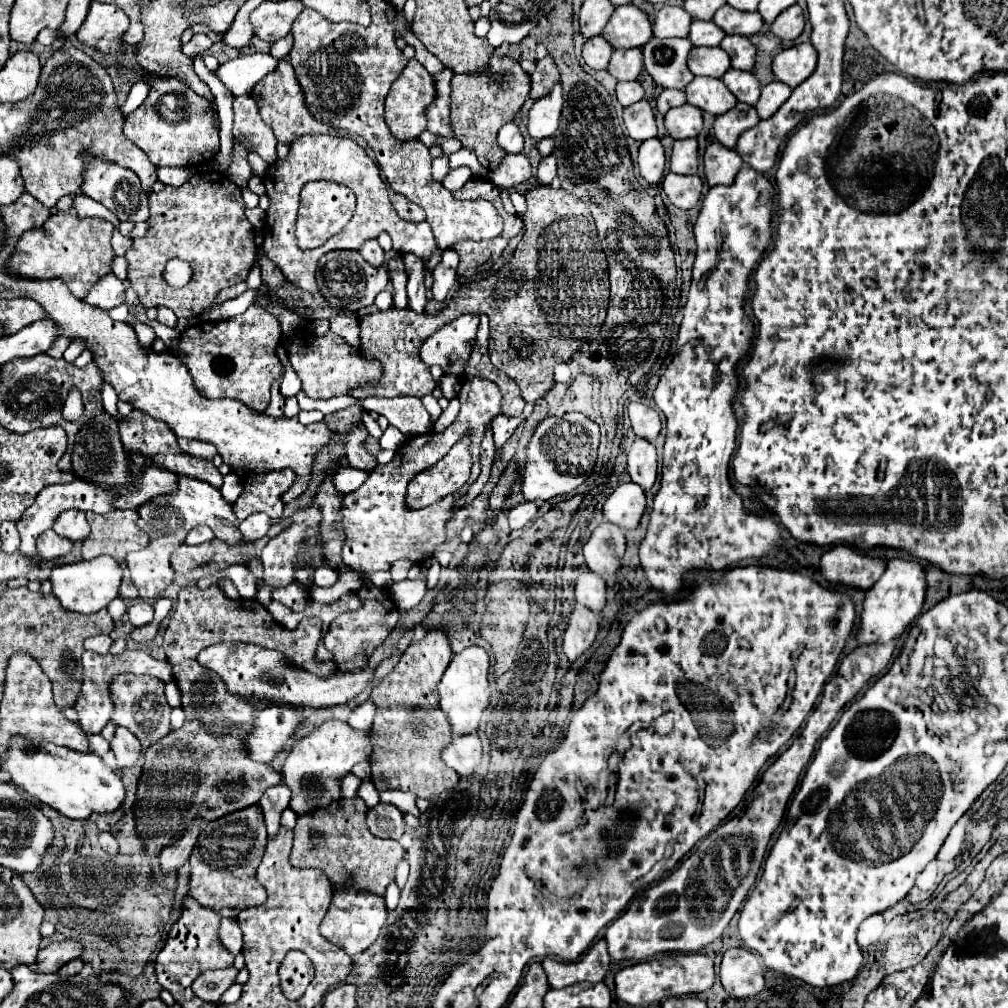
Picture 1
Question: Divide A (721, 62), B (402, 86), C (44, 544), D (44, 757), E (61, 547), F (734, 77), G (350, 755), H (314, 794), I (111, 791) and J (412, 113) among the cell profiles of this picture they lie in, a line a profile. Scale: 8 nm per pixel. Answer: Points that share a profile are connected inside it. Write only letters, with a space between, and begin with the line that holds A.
A
B J
C E
D I
F
G H

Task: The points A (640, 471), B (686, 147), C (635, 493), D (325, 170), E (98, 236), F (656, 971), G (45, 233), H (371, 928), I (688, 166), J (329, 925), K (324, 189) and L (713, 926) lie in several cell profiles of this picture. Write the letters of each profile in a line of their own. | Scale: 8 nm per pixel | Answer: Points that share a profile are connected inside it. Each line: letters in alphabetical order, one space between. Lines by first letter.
A
B I
C
D
E G
F
H J
K
L

